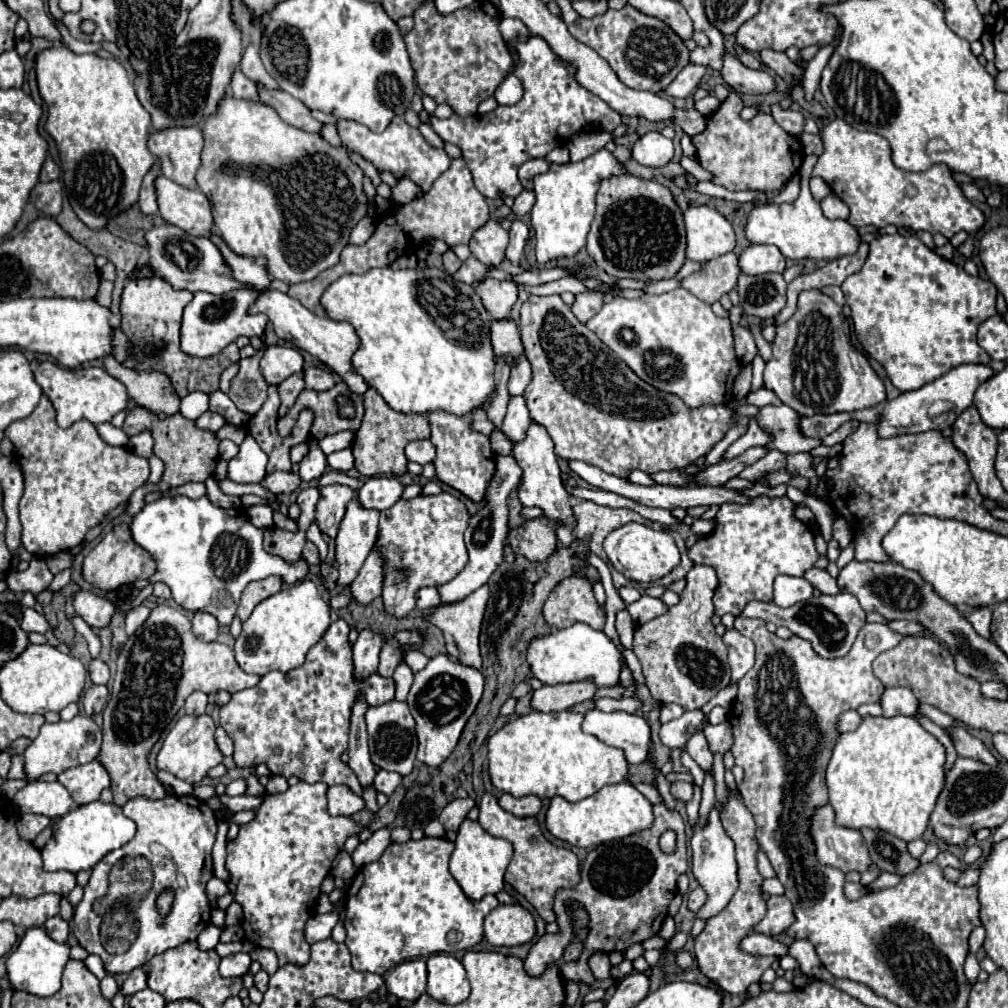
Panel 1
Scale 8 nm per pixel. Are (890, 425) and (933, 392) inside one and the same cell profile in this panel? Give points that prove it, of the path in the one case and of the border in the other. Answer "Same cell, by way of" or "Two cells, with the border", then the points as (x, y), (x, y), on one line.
Same cell, by way of (906, 403)

